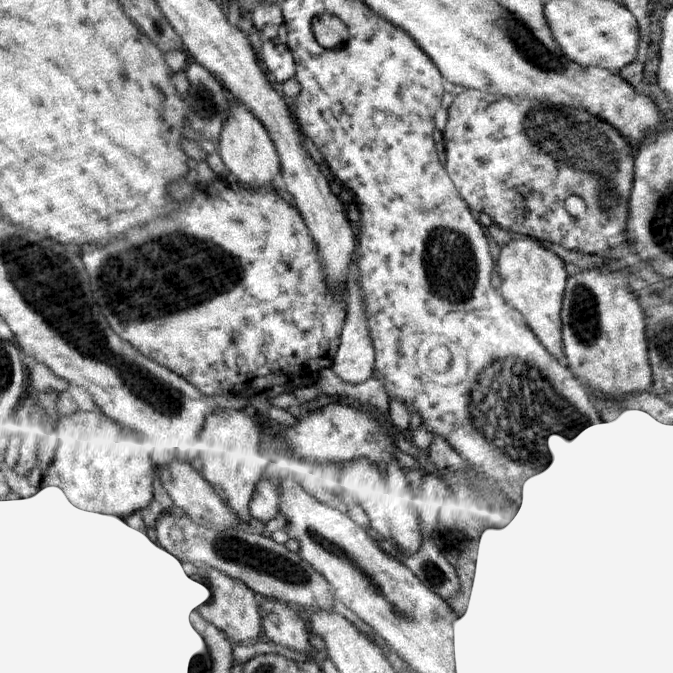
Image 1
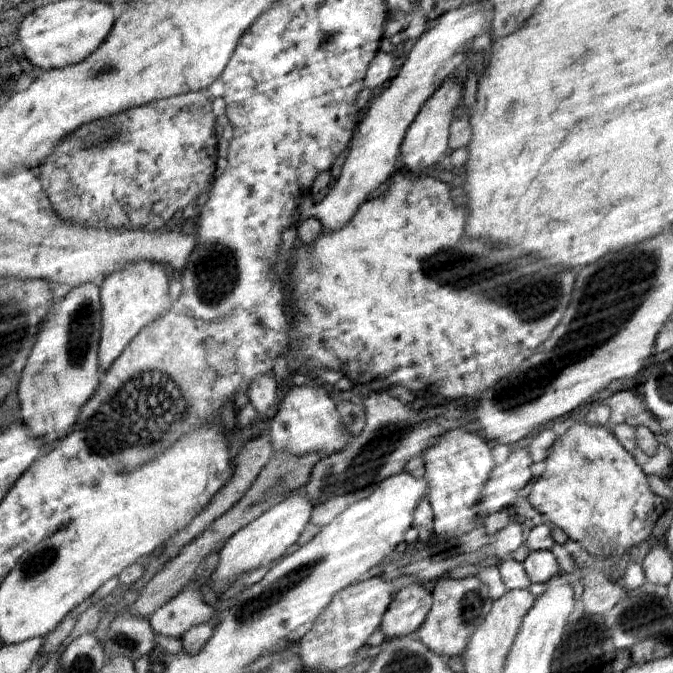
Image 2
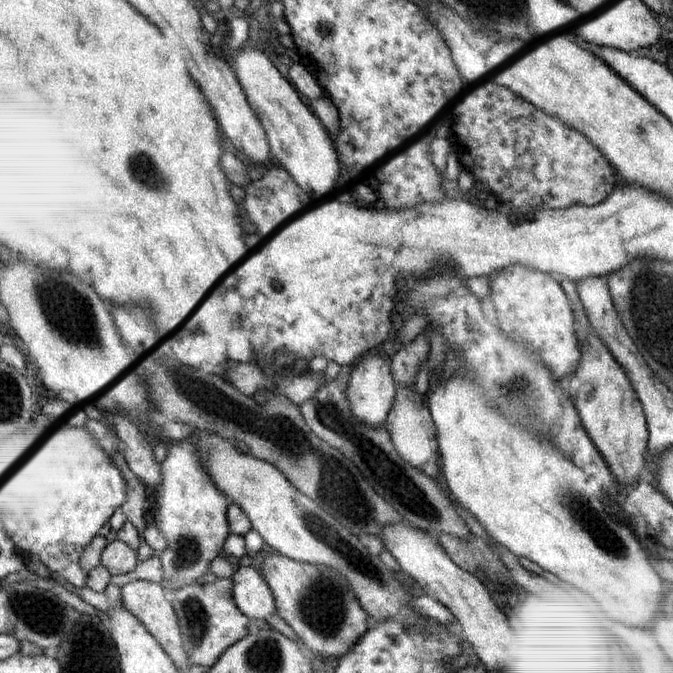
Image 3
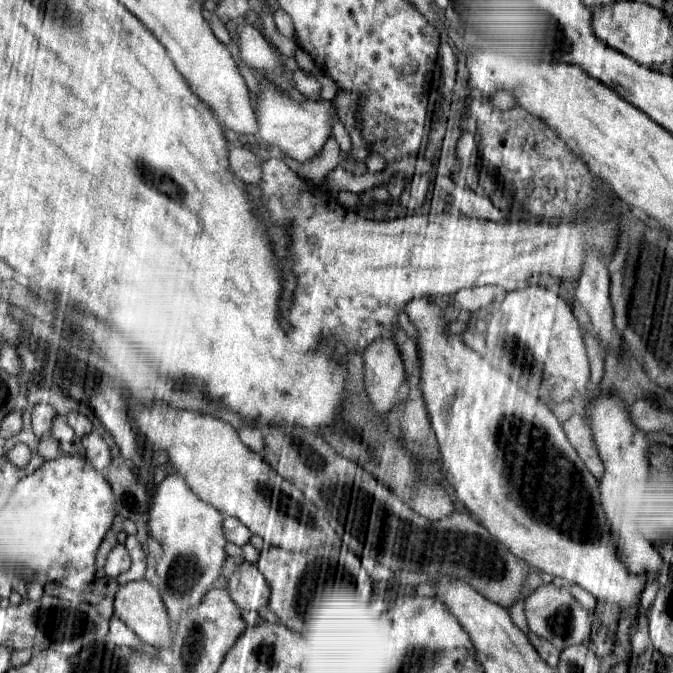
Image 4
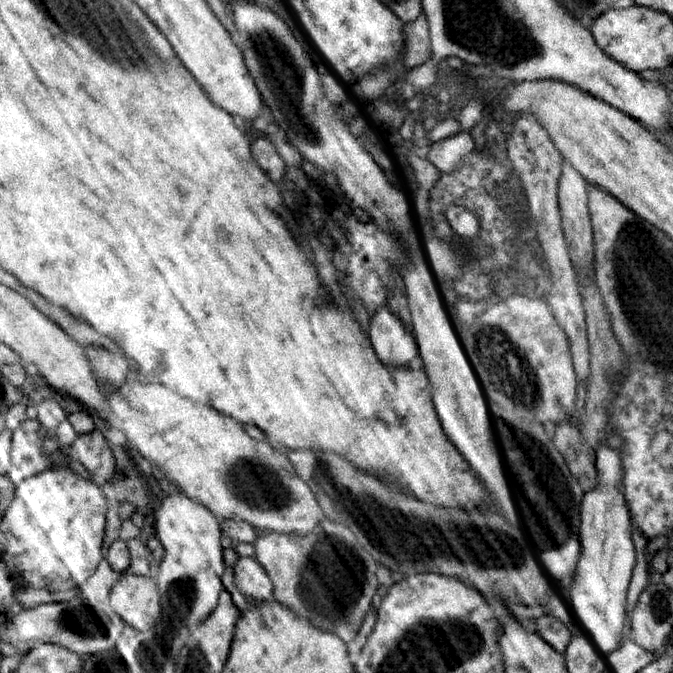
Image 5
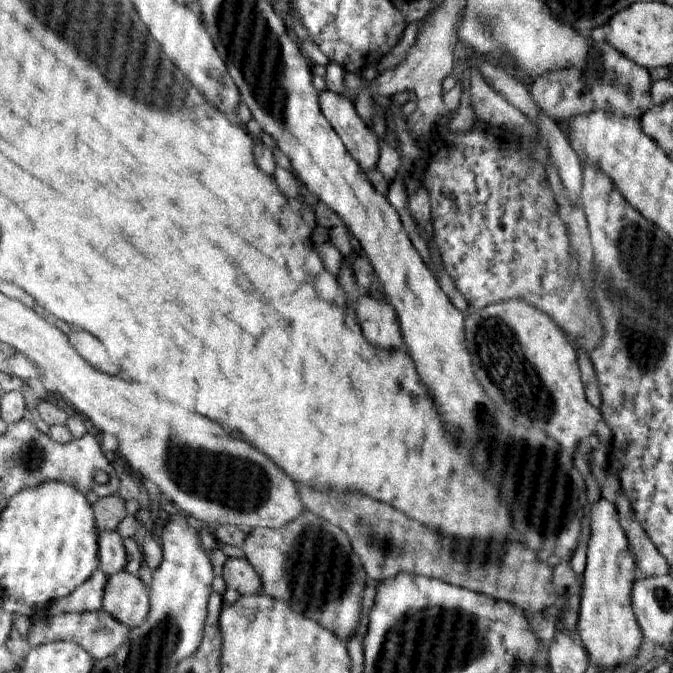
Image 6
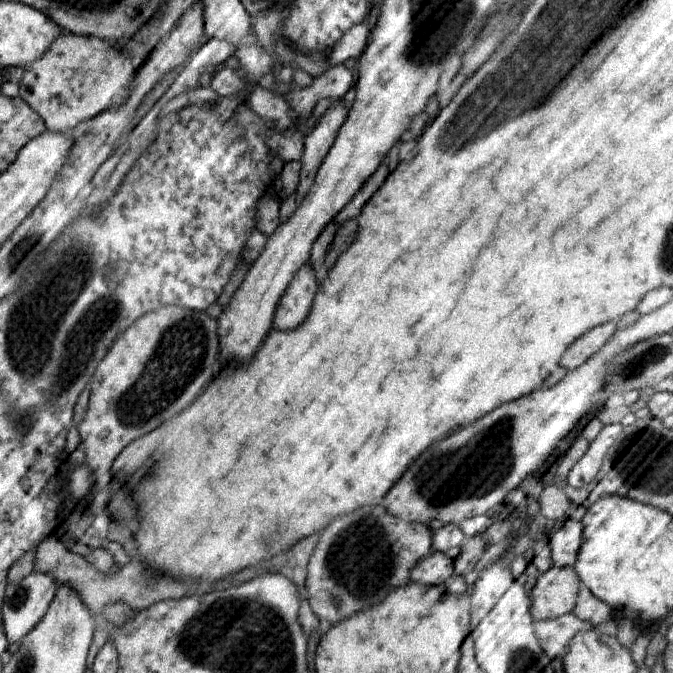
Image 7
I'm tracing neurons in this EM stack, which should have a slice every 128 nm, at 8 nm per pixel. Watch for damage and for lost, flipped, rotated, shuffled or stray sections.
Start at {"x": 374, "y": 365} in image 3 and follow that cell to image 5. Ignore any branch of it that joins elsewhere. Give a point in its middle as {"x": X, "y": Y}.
{"x": 395, "y": 346}

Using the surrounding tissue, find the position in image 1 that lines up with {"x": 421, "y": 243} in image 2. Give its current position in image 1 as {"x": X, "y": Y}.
{"x": 244, "y": 242}

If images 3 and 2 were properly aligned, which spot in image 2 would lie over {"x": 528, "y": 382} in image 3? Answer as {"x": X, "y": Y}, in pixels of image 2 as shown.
{"x": 139, "y": 388}

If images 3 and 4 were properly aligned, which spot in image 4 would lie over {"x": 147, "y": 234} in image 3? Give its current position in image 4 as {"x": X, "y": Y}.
{"x": 142, "y": 228}

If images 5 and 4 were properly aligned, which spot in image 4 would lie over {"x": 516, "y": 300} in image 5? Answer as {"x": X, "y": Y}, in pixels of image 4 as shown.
{"x": 523, "y": 297}

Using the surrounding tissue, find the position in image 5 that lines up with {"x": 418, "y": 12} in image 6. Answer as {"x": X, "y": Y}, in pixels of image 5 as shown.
{"x": 407, "y": 18}

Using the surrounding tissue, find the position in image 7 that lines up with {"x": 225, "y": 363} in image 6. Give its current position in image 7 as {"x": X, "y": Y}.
{"x": 447, "y": 363}

